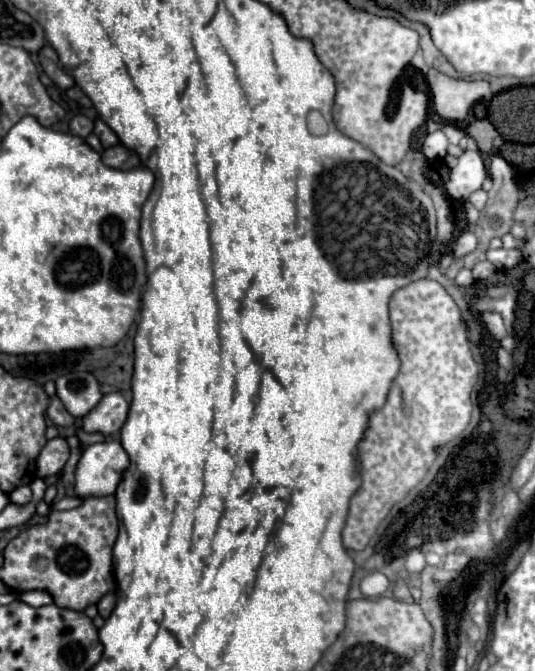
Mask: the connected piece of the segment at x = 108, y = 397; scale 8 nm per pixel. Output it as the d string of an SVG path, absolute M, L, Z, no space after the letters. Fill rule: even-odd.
M119 392L105 394L101 398L101 404L97 404L97 408L83 418L83 430L115 436L119 434L121 426L127 420L127 410L129 410L129 404Z

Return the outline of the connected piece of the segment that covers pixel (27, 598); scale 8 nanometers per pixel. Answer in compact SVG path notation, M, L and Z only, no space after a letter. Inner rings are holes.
M23 592L21 600L29 606L45 606L53 602L53 598L47 592Z

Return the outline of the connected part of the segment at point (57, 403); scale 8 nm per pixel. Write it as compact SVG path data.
M57 396L51 398L49 410L47 410L47 418L51 418L51 422L55 426L75 426L77 424L77 420L65 410L65 406L61 404L61 400Z

